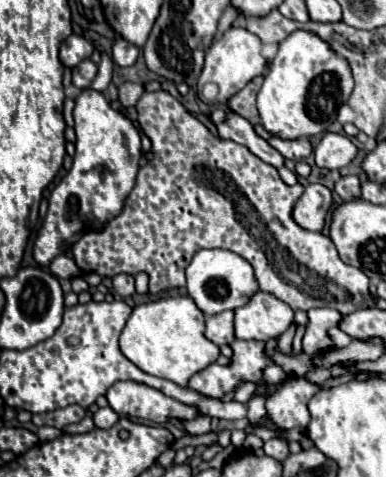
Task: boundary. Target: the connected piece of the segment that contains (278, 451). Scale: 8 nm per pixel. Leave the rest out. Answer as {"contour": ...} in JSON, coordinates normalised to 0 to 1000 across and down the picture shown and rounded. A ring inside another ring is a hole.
{"contour":[[[707,918],[707,922],[697,922],[697,927],[687,927],[681,931],[681,943],[687,943],[687,952],[692,956],[702,956],[702,960],[712,960],[712,964],[733,964],[733,960],[744,960],[749,956],[749,939],[744,939],[744,927],[738,922],[728,922],[728,918]]]}

